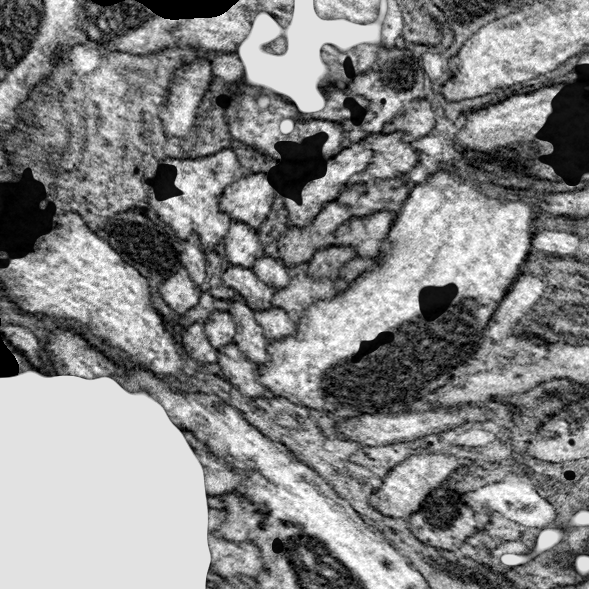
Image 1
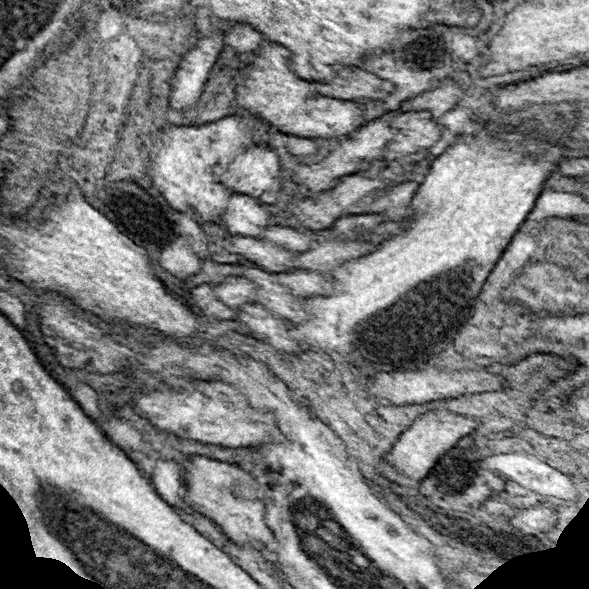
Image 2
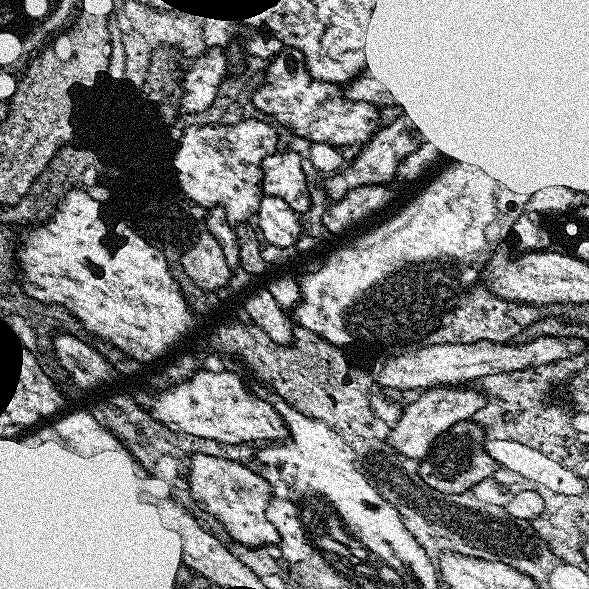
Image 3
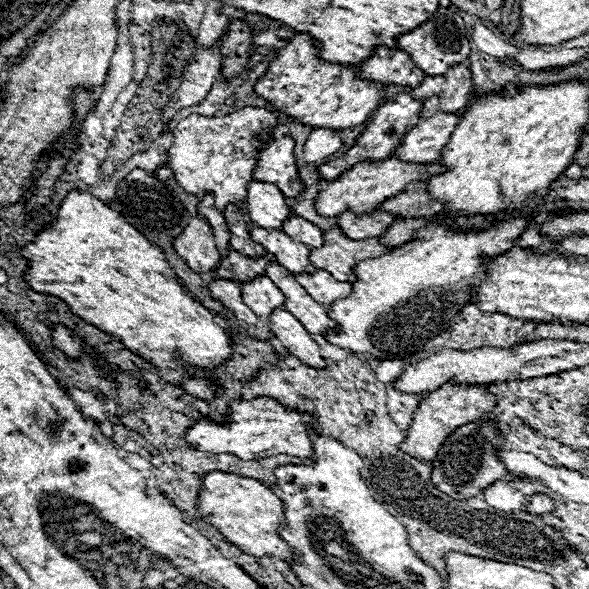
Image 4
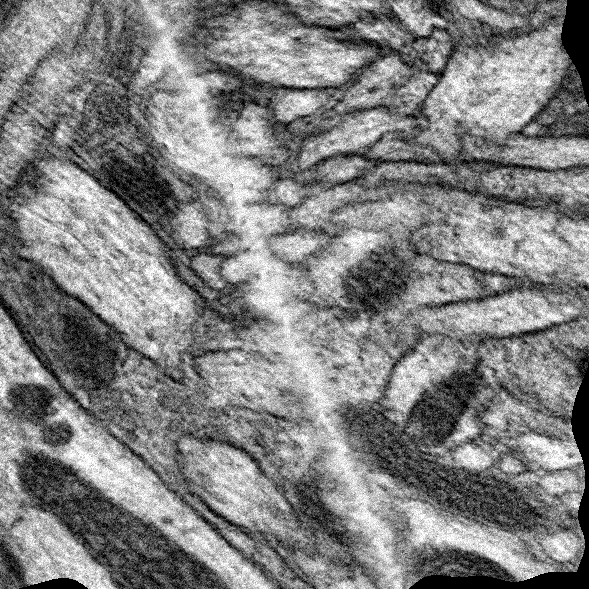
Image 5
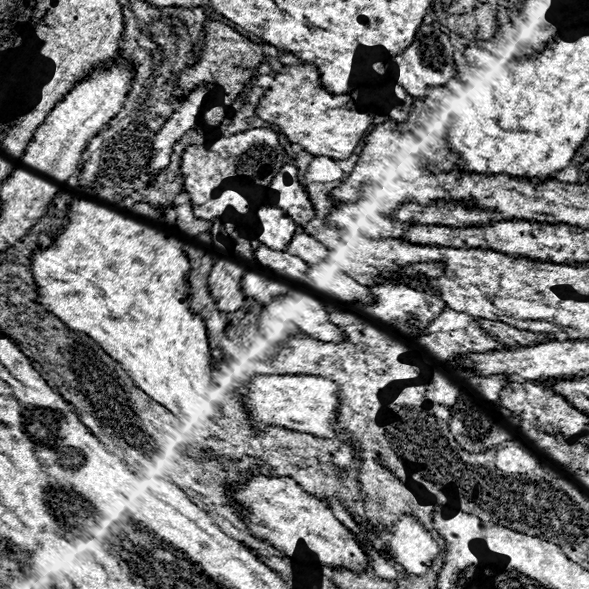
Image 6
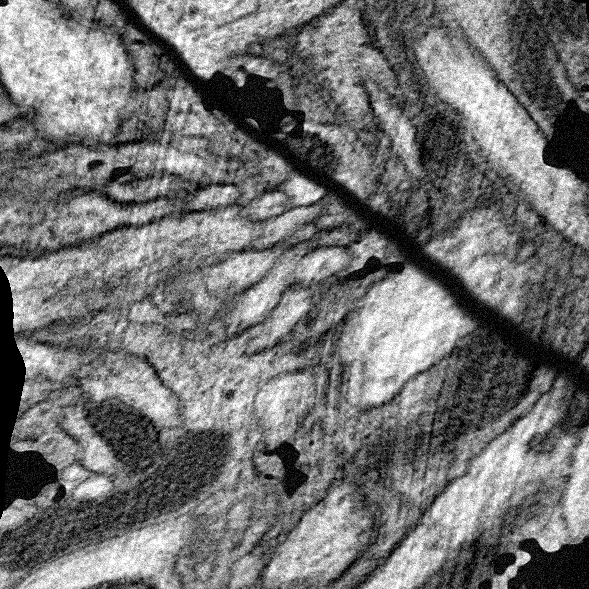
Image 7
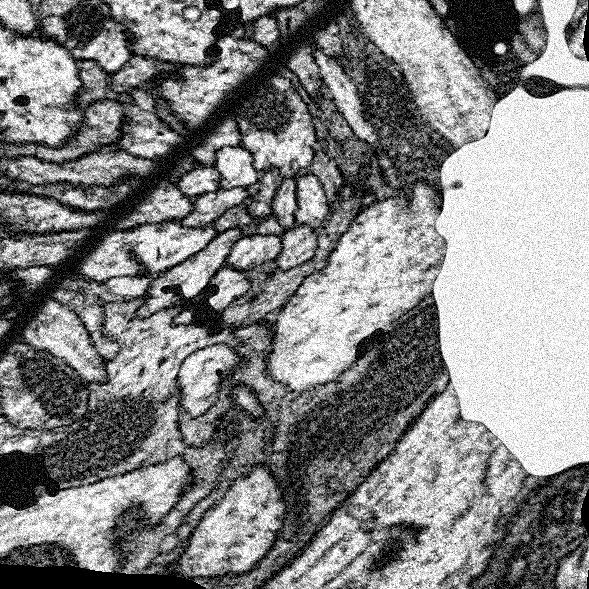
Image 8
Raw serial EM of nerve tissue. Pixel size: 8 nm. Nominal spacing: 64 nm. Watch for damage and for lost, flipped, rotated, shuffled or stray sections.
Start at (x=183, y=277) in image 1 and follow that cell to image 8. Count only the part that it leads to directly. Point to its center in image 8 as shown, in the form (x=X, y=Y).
(x=313, y=205)

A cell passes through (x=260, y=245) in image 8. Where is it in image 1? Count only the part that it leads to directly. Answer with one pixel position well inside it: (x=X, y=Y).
(x=220, y=330)

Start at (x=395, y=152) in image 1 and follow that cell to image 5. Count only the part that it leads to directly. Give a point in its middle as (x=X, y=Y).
(x=409, y=98)

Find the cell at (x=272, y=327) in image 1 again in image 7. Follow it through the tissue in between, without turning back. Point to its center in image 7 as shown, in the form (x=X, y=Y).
(x=242, y=270)

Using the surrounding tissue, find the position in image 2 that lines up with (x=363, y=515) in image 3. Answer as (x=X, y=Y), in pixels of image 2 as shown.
(x=363, y=524)

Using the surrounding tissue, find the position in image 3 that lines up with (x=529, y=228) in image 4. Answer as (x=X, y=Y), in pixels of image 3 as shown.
(x=520, y=216)

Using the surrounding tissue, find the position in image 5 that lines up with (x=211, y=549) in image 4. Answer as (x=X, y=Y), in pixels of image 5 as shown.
(x=198, y=520)

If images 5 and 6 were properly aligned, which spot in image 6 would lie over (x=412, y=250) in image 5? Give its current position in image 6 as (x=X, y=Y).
(x=448, y=307)

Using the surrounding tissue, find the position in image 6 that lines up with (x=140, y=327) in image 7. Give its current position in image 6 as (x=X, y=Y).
(x=453, y=333)

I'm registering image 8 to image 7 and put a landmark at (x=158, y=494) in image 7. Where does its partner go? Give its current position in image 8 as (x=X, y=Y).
(x=84, y=461)

